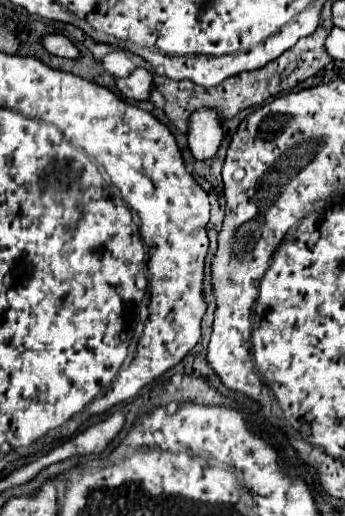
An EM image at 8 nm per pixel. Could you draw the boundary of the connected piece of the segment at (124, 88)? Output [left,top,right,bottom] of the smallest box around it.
[117,69,153,101]

